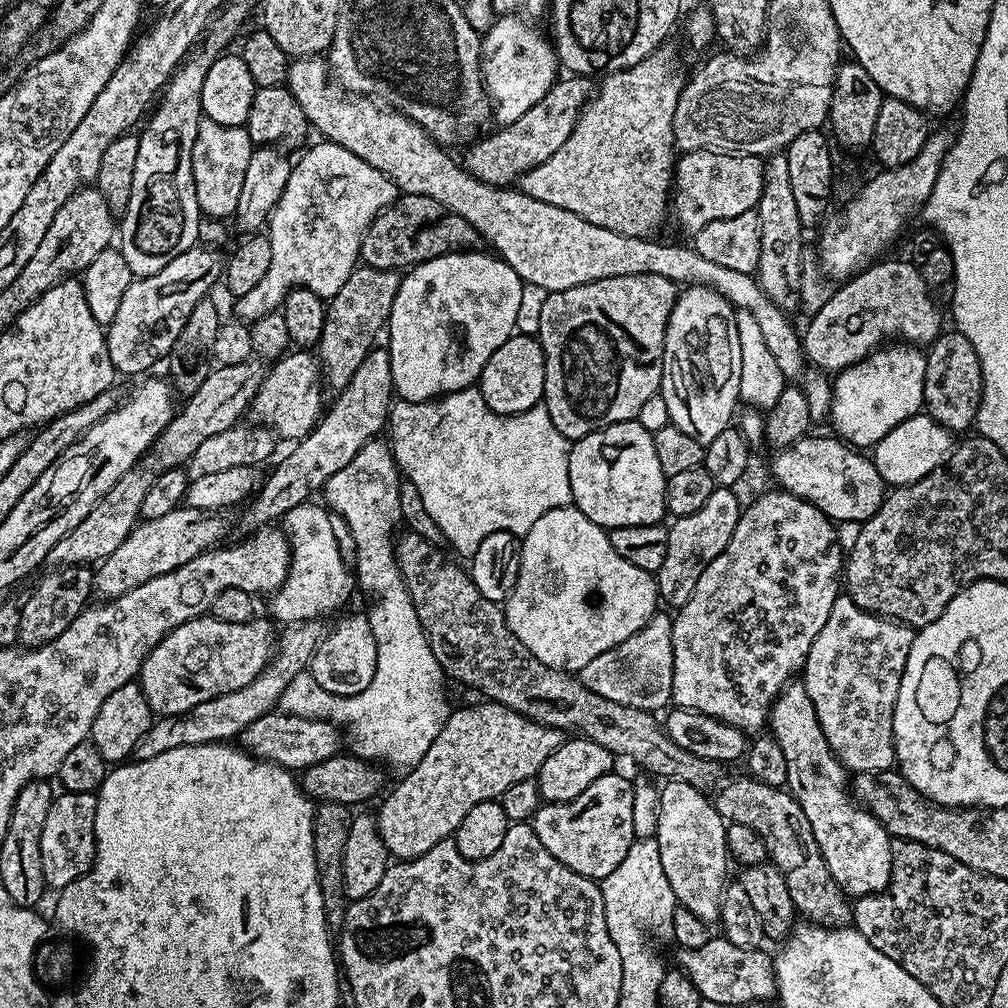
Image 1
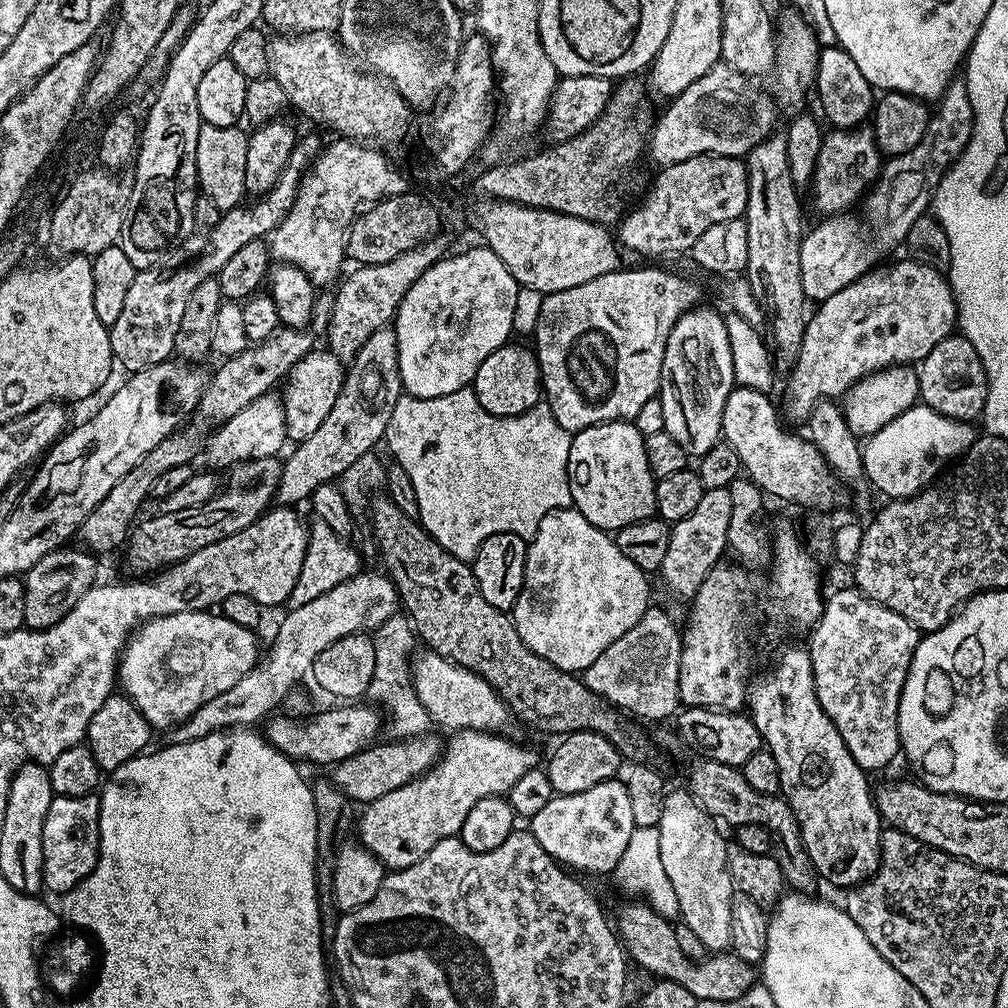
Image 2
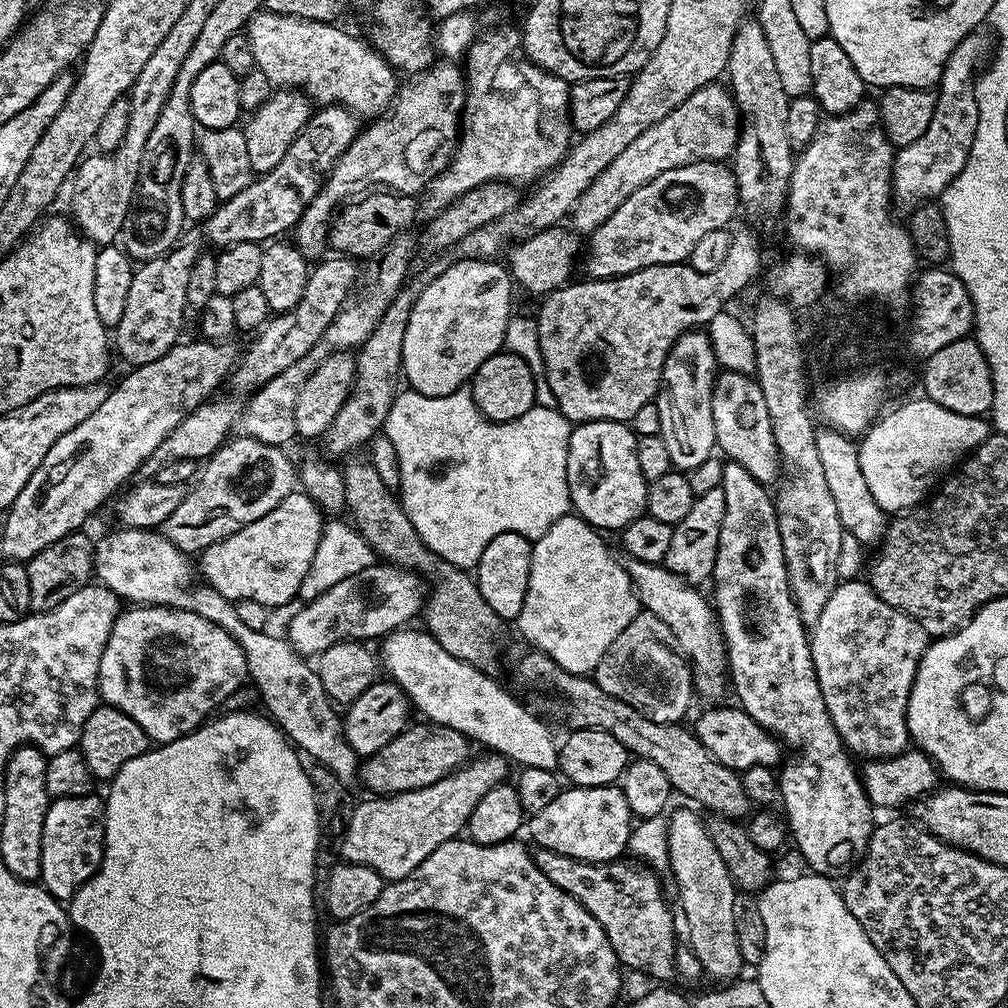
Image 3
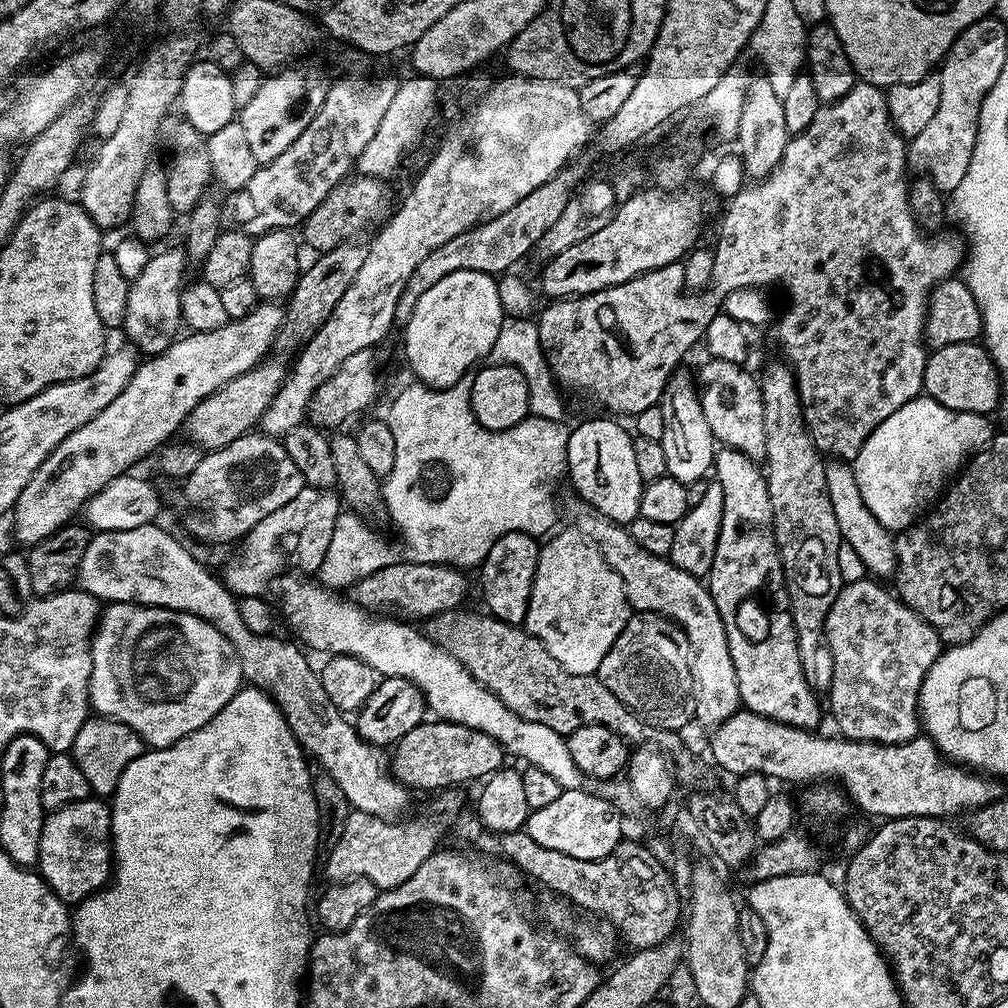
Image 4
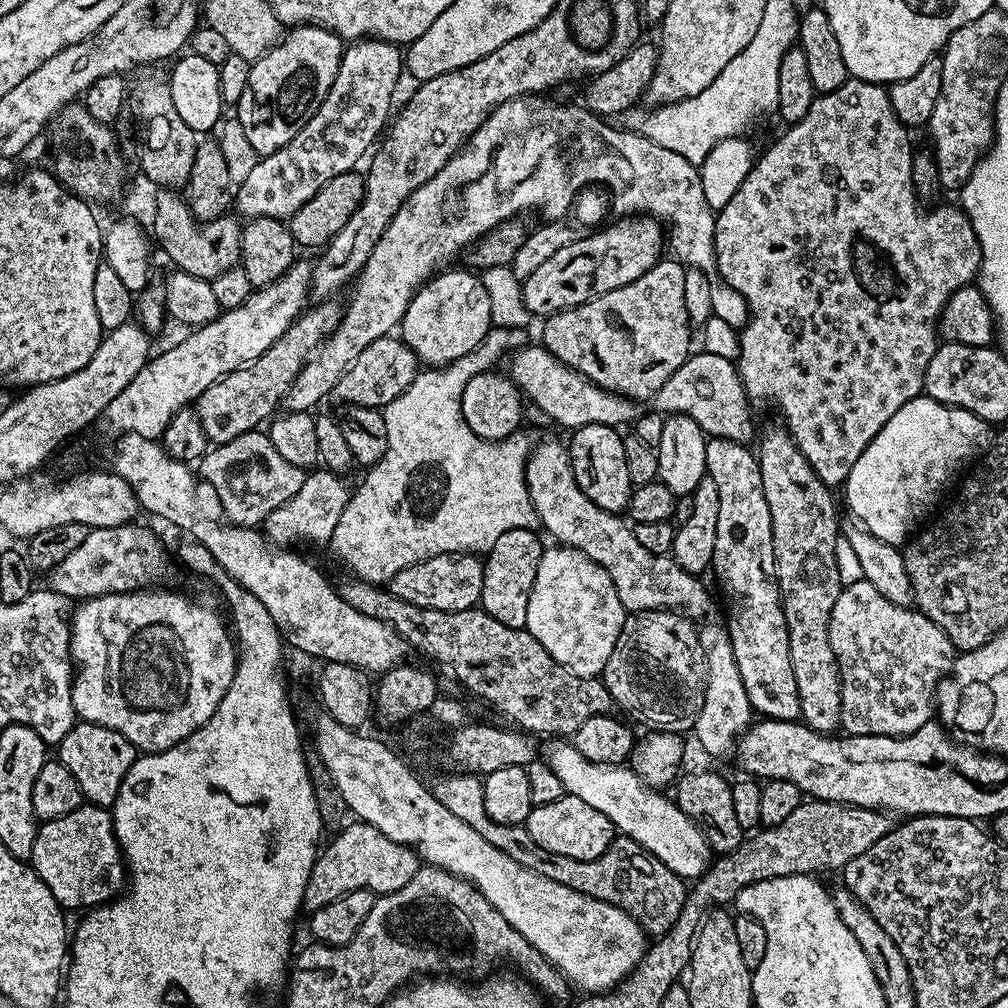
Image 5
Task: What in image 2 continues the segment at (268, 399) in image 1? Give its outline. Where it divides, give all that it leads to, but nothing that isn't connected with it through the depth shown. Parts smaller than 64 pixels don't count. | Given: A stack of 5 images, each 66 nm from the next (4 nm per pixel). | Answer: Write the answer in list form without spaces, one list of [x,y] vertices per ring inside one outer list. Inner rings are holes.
[[[313,350],[305,354],[283,381],[282,399],[284,402],[284,425],[288,431],[288,440],[299,442],[310,438],[310,434],[318,431],[322,421],[330,415],[334,402],[342,390],[342,382],[346,371],[345,361],[339,360],[333,352]]]

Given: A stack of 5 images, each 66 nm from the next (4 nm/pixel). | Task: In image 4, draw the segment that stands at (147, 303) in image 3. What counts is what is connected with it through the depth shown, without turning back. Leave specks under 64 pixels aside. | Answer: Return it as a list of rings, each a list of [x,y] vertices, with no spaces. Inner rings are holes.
[[[168,248],[157,256],[156,253],[149,255],[142,272],[128,285],[122,332],[123,335],[128,335],[127,343],[145,357],[156,356],[169,348],[177,335],[176,327],[181,327],[180,293],[185,283],[184,264],[186,265],[186,256],[181,249],[179,252],[176,248]]]

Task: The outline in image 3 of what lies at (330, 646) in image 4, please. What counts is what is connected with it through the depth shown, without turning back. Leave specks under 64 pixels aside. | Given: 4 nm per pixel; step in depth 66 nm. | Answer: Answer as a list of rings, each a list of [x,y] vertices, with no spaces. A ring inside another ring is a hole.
[[[405,626],[382,640],[383,667],[388,667],[387,675],[408,695],[415,711],[421,712],[425,721],[450,726],[450,730],[458,730],[469,741],[485,744],[485,749],[507,758],[513,765],[555,769],[558,744],[552,741],[551,730],[498,681],[492,680],[496,678],[454,658],[454,654],[446,654],[427,630],[417,628]]]

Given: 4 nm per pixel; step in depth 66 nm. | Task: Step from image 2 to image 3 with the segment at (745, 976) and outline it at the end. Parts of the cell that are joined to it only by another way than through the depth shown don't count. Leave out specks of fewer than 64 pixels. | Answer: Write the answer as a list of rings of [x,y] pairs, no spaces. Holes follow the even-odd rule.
[[[542,847],[535,849],[534,859],[538,870],[542,870],[554,886],[566,890],[566,894],[582,902],[582,906],[598,918],[602,930],[606,930],[606,938],[610,938],[610,946],[614,946],[614,954],[625,969],[644,971],[656,982],[673,979],[678,941],[672,937],[672,908],[664,901],[660,880],[656,877],[659,875],[651,867],[636,862],[624,864],[623,859],[591,864]]]

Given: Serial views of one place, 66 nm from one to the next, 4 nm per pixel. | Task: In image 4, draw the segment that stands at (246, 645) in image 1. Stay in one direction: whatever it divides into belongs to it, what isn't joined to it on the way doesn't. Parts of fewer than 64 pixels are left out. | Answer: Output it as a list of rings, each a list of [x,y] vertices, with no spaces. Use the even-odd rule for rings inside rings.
[[[109,603],[100,613],[98,627],[92,633],[91,645],[92,669],[88,687],[88,703],[91,711],[102,716],[109,716],[112,720],[130,726],[130,730],[138,733],[149,749],[168,748],[174,742],[186,738],[186,734],[206,726],[206,722],[210,722],[210,718],[214,718],[214,714],[218,714],[222,710],[222,706],[226,706],[230,702],[230,698],[234,698],[234,694],[240,691],[244,680],[238,654],[234,650],[234,646],[230,646],[230,642],[225,636],[218,634],[218,630],[214,630],[214,626],[210,626],[210,622],[206,622],[202,618],[198,618],[194,614],[175,612],[169,608],[149,608],[147,604]]]

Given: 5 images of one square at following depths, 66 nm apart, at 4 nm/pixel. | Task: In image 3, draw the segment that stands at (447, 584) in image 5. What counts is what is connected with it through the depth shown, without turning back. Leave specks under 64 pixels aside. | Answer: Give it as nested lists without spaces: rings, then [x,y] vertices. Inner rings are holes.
[[[374,562],[366,570],[358,570],[358,574],[350,574],[350,578],[342,578],[342,582],[330,586],[326,594],[307,601],[292,616],[288,624],[286,639],[293,650],[305,658],[319,657],[331,644],[342,640],[355,640],[357,642],[372,642],[372,639],[383,638],[390,632],[397,631],[411,625],[412,620],[421,615],[426,599],[426,584],[417,573],[409,572],[406,568],[397,568],[395,564],[387,562]]]

